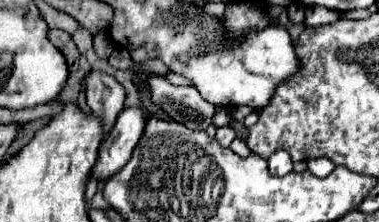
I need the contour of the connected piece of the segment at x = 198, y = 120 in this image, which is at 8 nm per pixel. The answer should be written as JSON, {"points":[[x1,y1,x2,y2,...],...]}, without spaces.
{"points":[[151,77,151,99,173,121,183,123,193,131,205,131,215,115,215,107,207,103,195,87,175,87,163,77]]}

